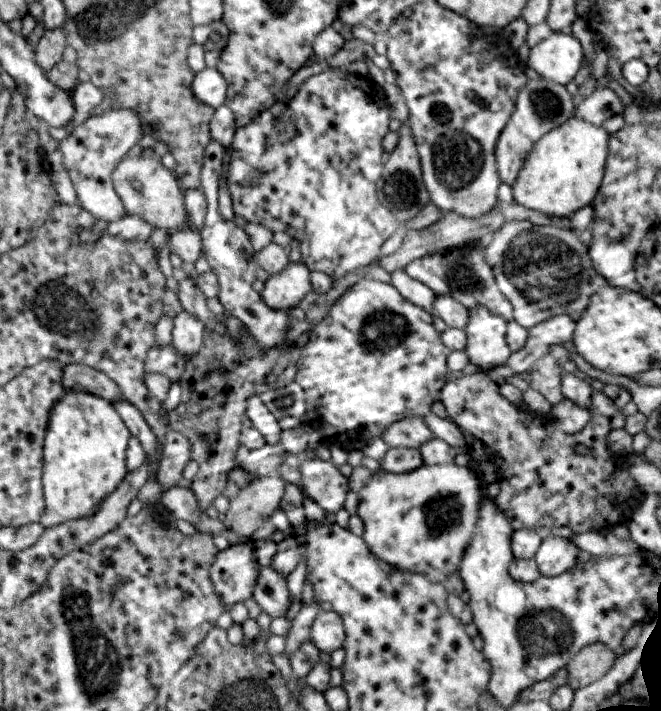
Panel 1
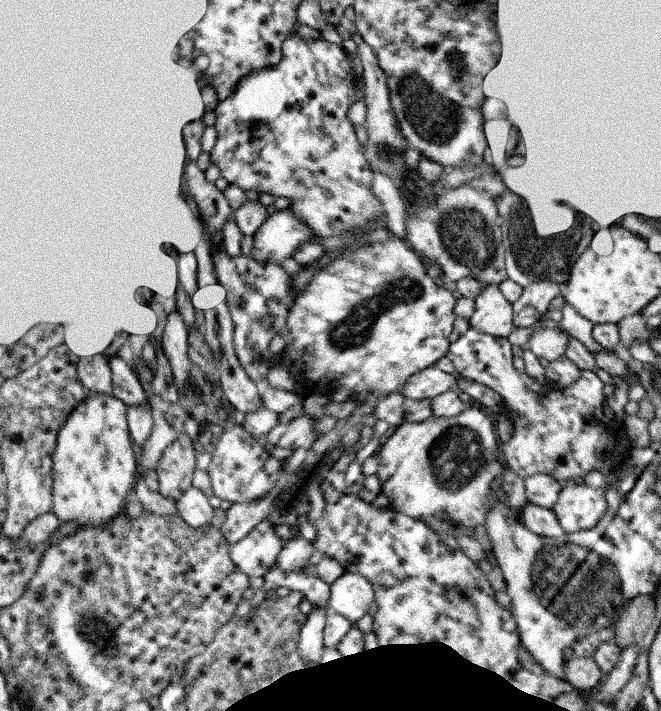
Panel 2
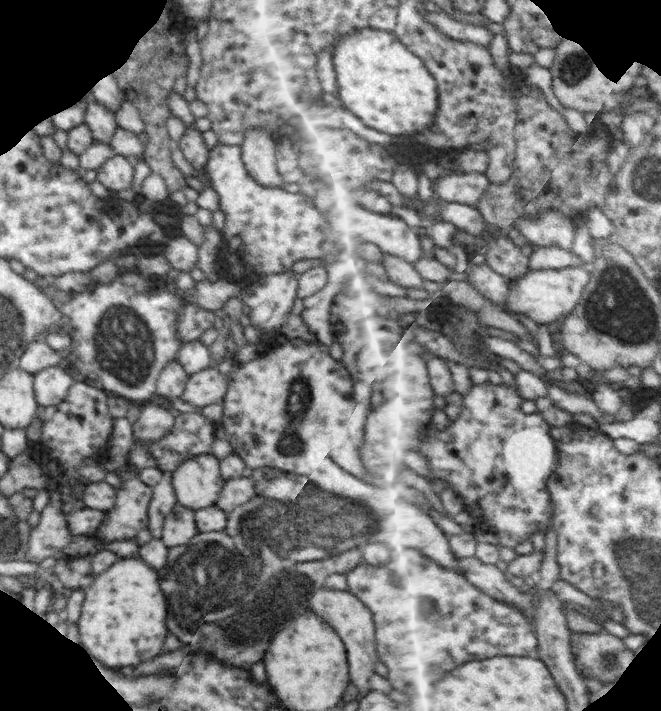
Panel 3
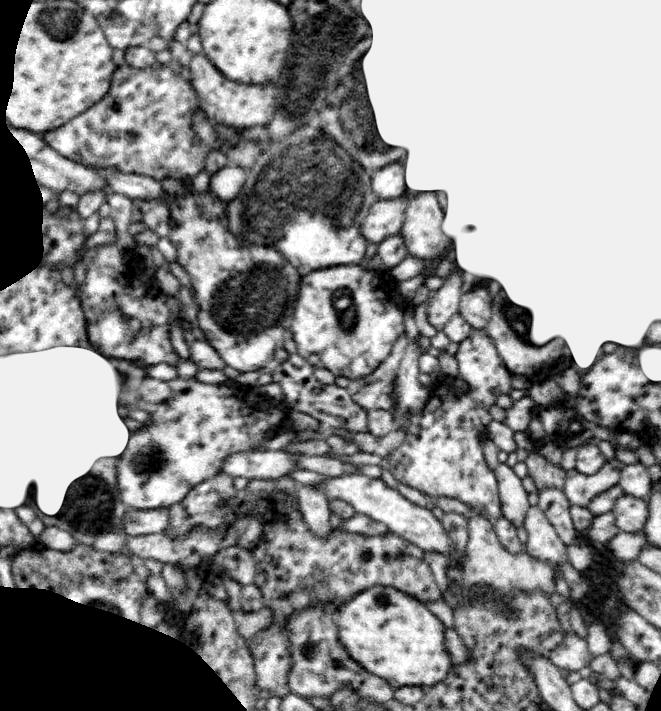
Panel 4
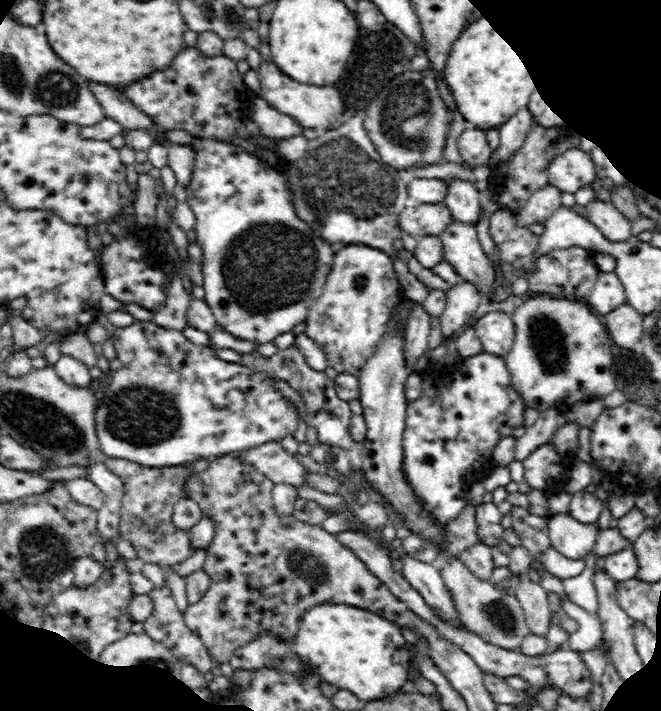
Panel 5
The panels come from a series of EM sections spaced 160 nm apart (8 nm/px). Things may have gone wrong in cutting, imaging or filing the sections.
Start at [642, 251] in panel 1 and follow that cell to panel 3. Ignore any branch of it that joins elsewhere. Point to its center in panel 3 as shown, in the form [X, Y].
[215, 707]

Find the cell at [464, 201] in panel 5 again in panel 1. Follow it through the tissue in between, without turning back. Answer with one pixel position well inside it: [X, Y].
[559, 330]

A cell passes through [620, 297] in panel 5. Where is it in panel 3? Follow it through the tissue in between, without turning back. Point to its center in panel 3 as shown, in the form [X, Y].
[50, 385]

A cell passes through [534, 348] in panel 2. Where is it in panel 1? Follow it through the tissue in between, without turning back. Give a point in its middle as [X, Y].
[546, 375]

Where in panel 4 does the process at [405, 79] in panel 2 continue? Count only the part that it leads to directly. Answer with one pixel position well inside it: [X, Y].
[150, 121]

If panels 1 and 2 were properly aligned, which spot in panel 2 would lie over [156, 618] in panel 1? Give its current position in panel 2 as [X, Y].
[169, 601]

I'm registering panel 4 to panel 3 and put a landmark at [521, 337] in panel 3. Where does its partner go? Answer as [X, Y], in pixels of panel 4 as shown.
[161, 428]

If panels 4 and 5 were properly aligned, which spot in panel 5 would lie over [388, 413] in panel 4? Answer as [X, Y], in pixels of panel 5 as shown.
[369, 428]

